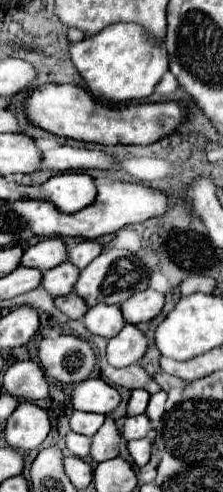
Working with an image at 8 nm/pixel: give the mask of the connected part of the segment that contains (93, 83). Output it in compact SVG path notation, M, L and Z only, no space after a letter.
M112 24L94 36L88 36L80 42L70 44L70 60L74 62L76 70L82 74L90 92L102 102L138 102L138 100L144 100L154 92L154 86L160 82L162 74L168 70L166 48L154 44L154 40L150 40L150 36L146 36L146 30L138 28L138 24Z

